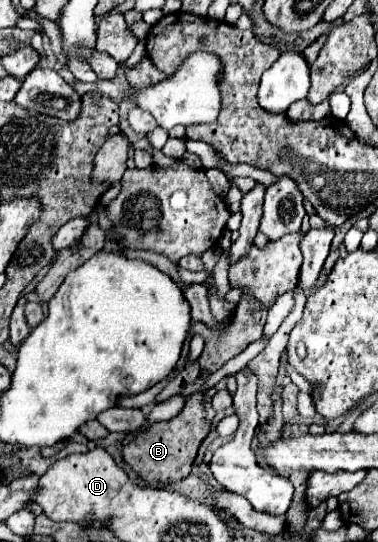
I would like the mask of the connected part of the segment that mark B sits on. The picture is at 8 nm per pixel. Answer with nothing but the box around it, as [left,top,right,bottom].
[122,391,210,485]

